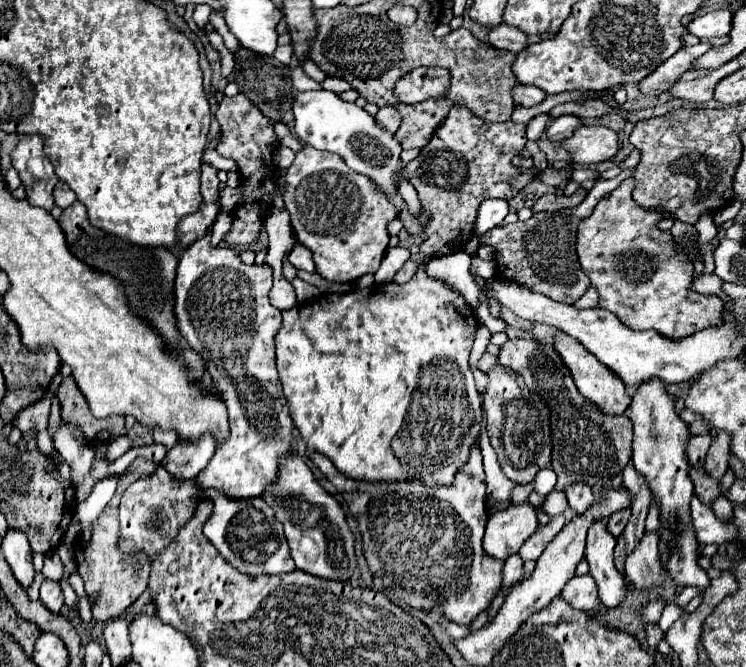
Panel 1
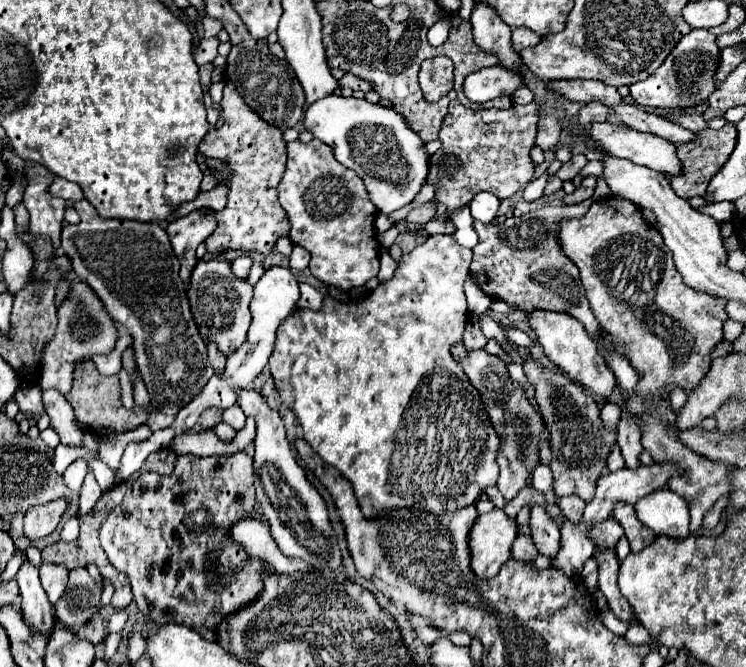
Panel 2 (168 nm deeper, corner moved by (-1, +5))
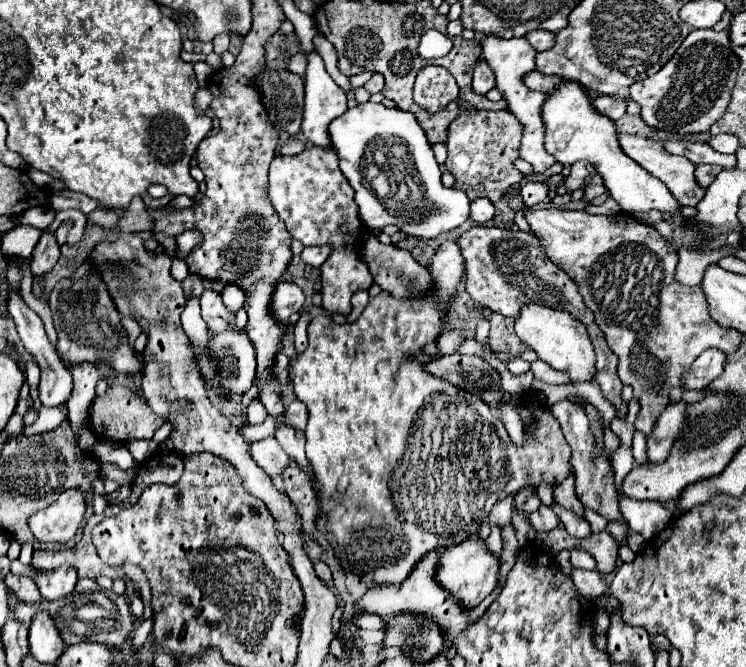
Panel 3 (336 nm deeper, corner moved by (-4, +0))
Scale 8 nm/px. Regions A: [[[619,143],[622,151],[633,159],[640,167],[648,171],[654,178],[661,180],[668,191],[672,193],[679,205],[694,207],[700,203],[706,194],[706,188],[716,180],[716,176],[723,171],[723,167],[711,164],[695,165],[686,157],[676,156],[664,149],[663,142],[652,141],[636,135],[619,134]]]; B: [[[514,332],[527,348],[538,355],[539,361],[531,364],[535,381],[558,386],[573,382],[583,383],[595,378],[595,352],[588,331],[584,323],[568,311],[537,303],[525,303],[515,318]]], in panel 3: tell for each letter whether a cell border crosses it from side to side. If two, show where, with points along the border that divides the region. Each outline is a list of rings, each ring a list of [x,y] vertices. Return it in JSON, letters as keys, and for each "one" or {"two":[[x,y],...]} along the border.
{"A":{"two":[[696,165],[694,170],[695,180],[705,190]]},"B":{"two":[[539,360],[544,360],[552,367],[563,371],[573,381]]}}

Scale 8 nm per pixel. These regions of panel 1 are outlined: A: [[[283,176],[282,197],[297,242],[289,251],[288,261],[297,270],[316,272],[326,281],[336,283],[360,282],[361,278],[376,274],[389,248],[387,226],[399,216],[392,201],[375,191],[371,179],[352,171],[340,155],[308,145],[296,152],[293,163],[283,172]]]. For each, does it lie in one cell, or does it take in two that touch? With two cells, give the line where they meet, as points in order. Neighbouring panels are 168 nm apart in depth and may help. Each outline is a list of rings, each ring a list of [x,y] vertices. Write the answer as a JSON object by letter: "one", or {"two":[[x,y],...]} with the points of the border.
{"A":{"two":[[297,242],[303,244],[311,252],[315,271]]}}

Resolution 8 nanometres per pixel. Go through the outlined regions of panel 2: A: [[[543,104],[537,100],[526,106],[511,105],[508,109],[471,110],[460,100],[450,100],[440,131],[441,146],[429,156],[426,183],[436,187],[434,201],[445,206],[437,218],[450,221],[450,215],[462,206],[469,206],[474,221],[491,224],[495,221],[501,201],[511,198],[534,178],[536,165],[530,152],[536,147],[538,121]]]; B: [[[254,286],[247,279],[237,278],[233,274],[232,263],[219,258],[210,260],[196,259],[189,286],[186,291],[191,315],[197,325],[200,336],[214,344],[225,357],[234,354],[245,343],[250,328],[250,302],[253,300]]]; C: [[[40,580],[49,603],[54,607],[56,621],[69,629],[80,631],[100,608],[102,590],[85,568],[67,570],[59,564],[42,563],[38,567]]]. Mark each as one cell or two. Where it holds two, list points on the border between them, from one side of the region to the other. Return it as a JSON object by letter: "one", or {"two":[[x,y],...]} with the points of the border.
{"A":{"two":[[502,200],[489,191],[483,190],[479,191],[468,205]]},"B":"one","C":{"two":[[70,570],[67,574],[64,591],[54,607]]}}

